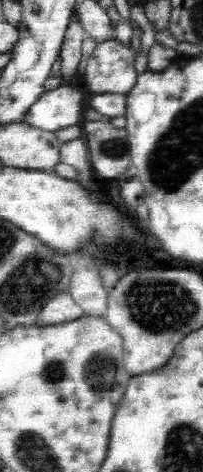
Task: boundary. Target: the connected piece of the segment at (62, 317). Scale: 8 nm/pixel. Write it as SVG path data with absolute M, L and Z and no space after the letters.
M59 291L57 295L53 295L51 300L47 301L47 304L43 305L37 319L37 325L55 325L63 323L63 321L80 319L84 315L83 309L75 304L68 291Z

